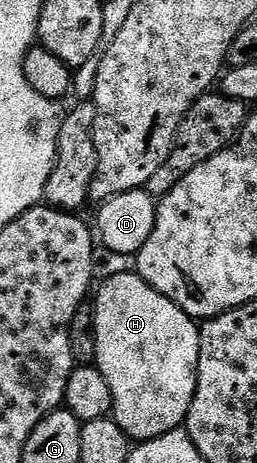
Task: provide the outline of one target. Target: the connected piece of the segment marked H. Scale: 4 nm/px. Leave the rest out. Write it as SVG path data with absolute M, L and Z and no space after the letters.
M137 272L118 273L115 277L110 277L102 286L97 286L96 292L92 297L94 306L94 338L96 339L96 355L94 360L96 368L108 379L108 387L112 387L112 399L114 400L114 412L112 420L118 424L126 433L126 436L135 442L151 441L168 431L179 428L185 422L190 404L194 398L194 392L198 386L198 352L200 351L200 339L198 338L200 329L196 324L195 318L189 317L176 303L172 303L160 291L156 291L144 278L138 276Z

